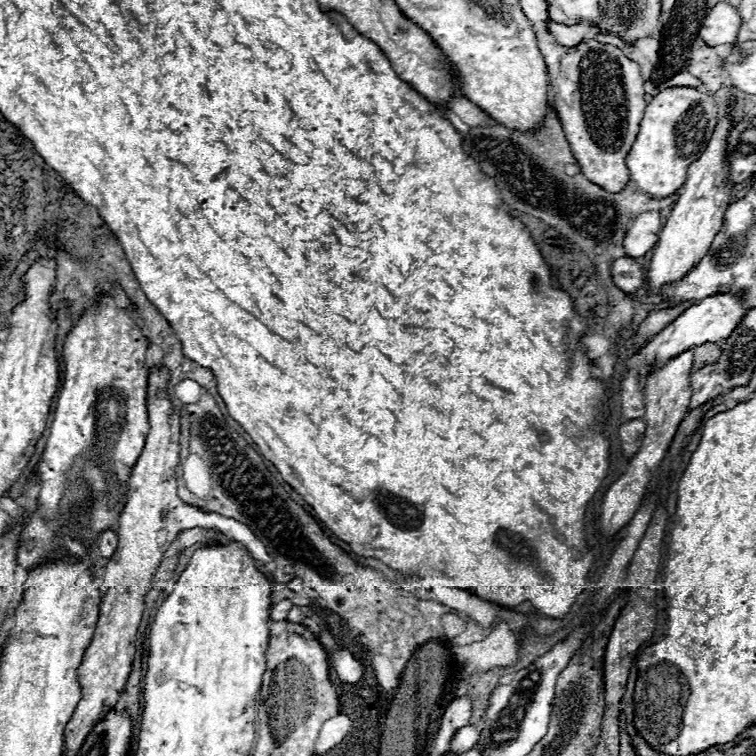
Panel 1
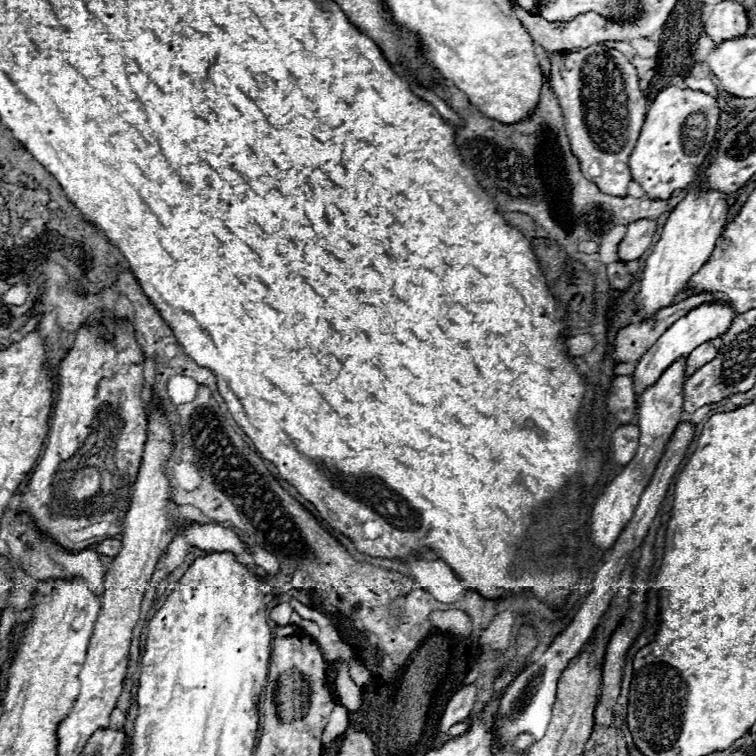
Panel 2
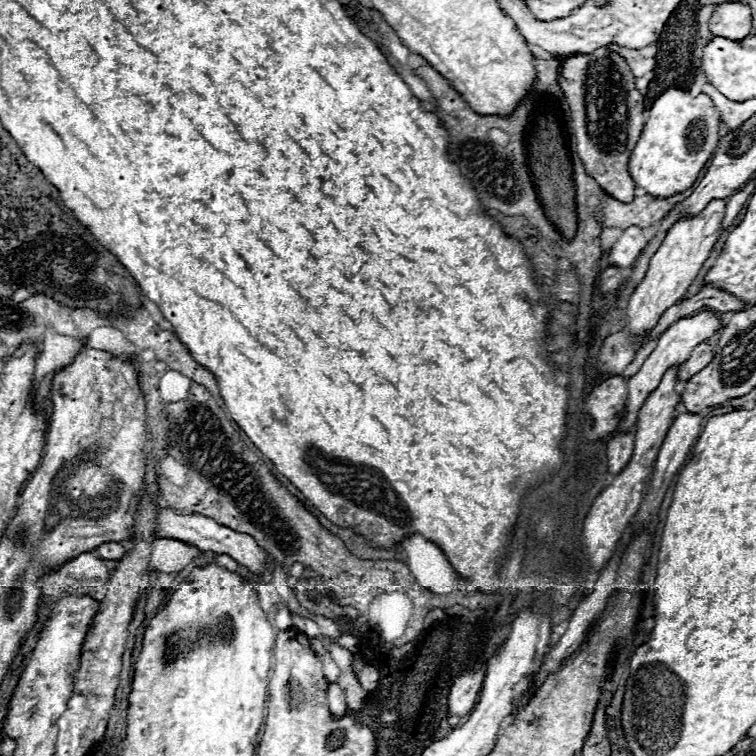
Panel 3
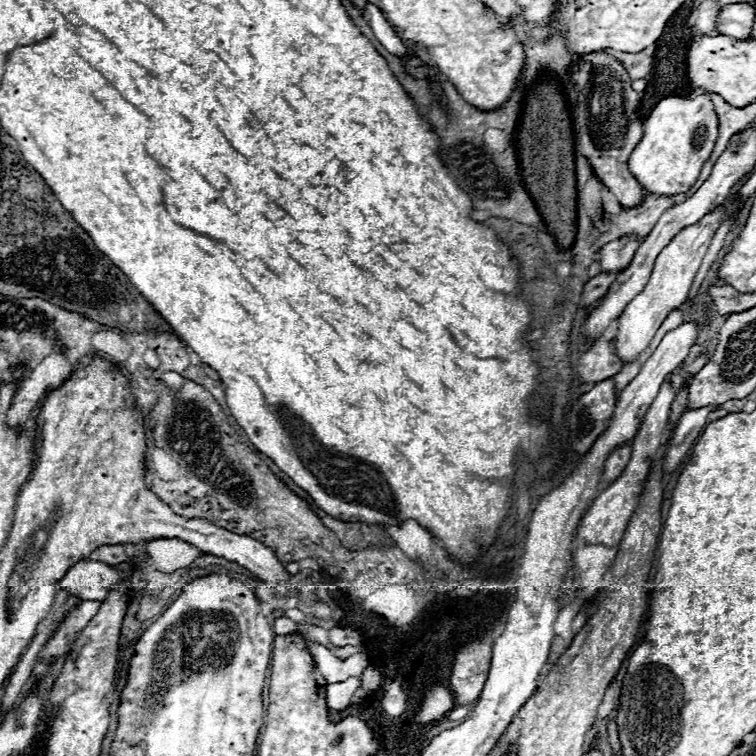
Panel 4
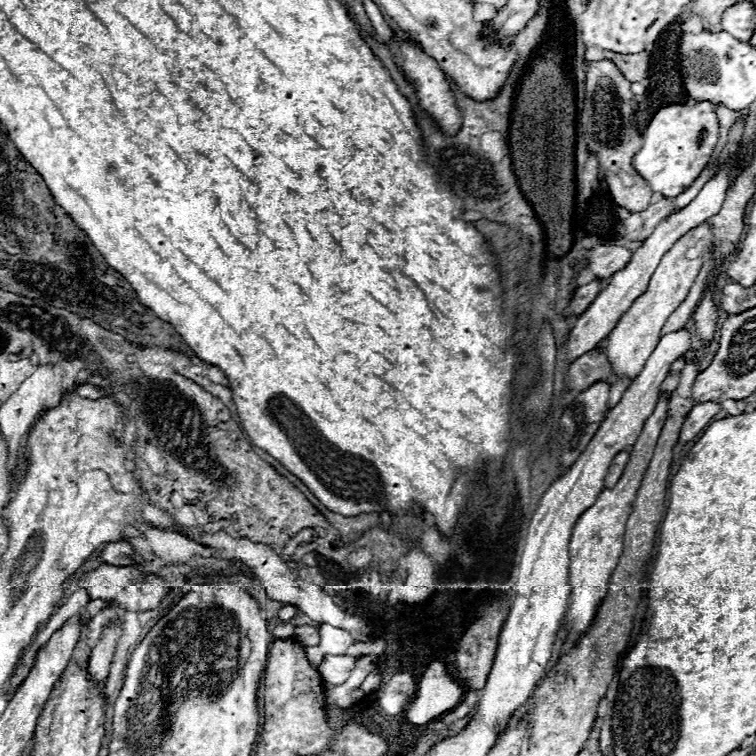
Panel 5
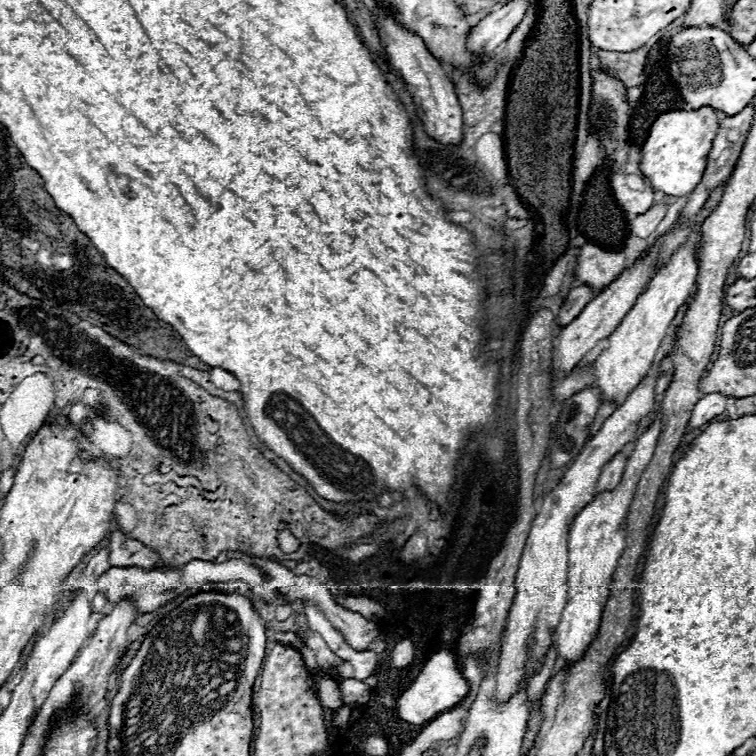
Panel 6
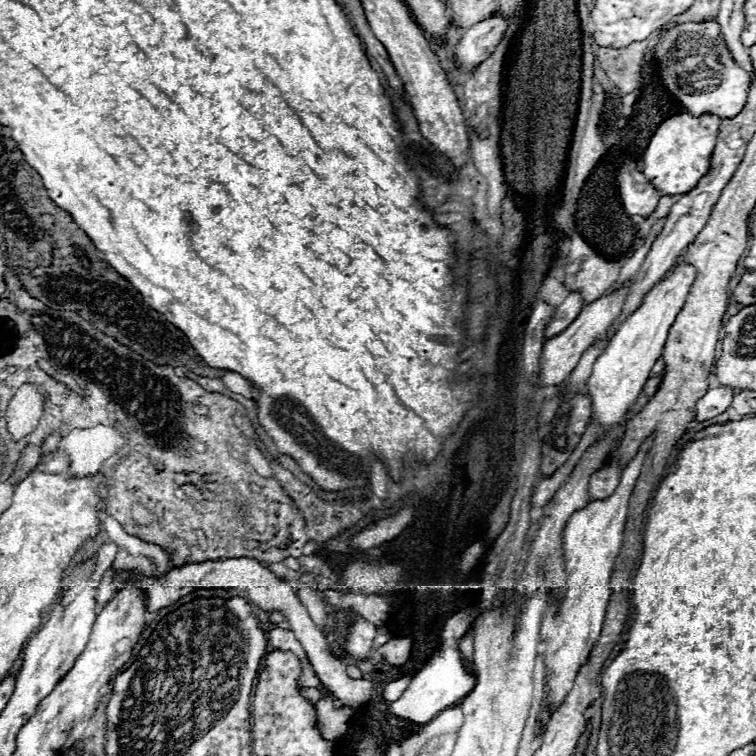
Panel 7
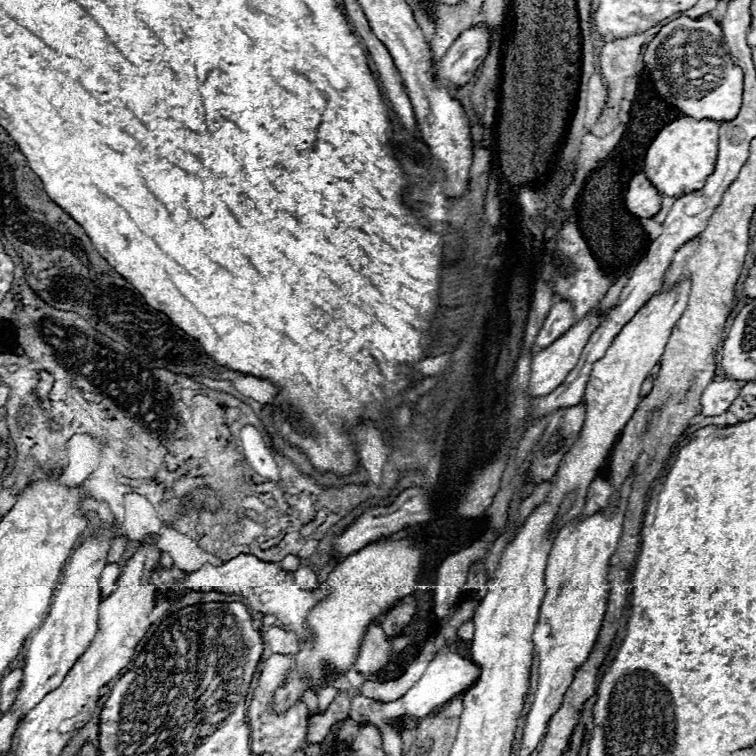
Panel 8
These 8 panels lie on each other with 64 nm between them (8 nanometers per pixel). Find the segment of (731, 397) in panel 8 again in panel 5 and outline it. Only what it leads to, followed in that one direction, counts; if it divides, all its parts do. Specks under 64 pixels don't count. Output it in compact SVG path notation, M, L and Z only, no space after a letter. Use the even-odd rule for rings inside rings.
M700 402L696 404L690 414L684 420L682 432L680 432L680 444L690 442L702 428L706 428L712 420L712 416L716 416L720 412L720 404L718 402Z

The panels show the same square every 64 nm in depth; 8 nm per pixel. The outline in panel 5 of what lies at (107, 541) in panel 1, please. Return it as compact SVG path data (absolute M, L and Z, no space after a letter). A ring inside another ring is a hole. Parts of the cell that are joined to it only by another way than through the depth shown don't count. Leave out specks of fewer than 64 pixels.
M118 540L106 544L106 548L102 550L102 558L106 564L112 566L132 566L136 560L136 552L132 544L128 544L126 540Z

